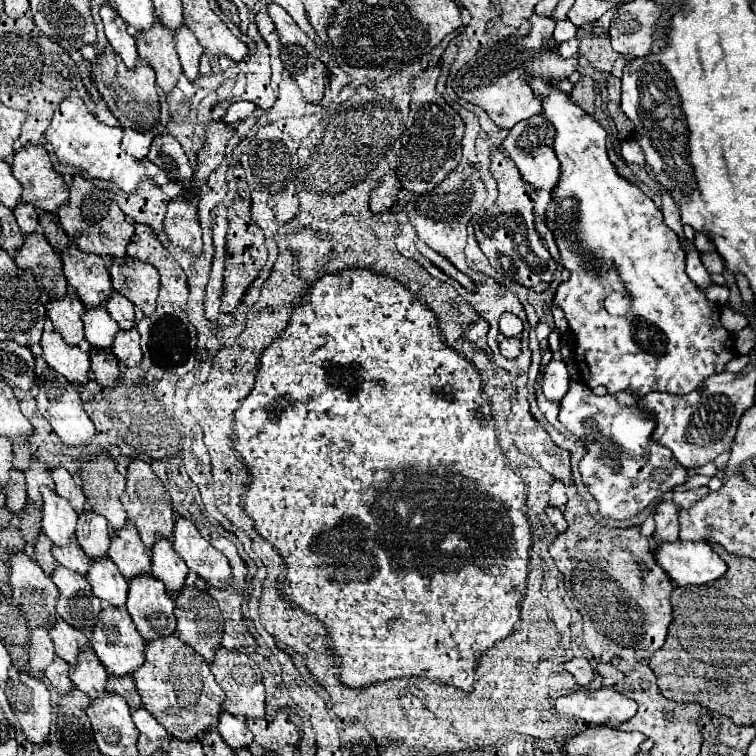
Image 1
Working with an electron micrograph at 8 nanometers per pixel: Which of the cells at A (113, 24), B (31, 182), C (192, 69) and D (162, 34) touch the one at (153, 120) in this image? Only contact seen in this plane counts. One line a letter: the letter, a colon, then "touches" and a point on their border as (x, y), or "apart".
A: touches (123, 61)
B: apart
C: apart
D: touches (151, 69)

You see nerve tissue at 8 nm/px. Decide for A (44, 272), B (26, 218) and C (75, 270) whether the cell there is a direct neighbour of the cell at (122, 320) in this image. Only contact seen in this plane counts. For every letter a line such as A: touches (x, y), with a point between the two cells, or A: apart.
A: apart
B: apart
C: touches (108, 297)

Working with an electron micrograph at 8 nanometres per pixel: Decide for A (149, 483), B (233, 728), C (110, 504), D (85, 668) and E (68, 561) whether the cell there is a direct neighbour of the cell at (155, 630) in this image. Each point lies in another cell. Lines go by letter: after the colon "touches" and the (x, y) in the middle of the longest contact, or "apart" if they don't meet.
A: apart
B: apart
C: apart
D: apart
E: apart

